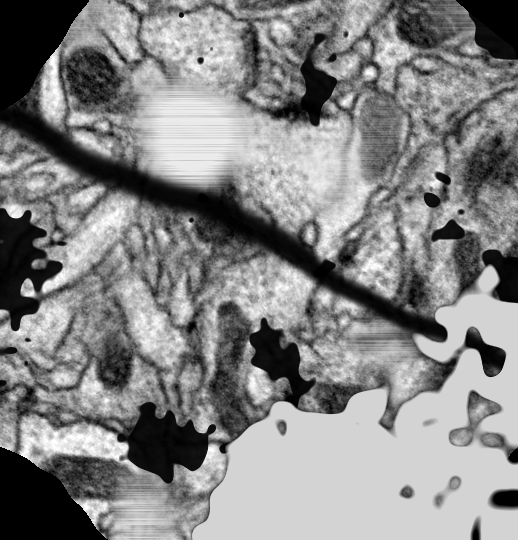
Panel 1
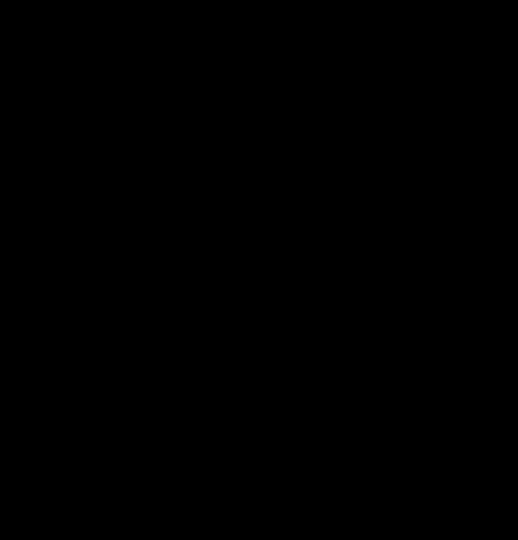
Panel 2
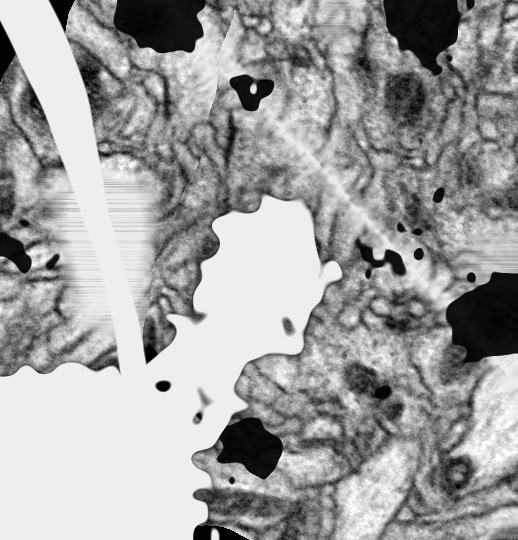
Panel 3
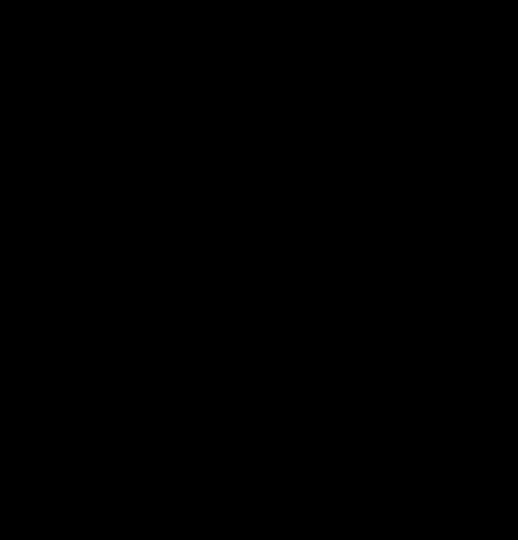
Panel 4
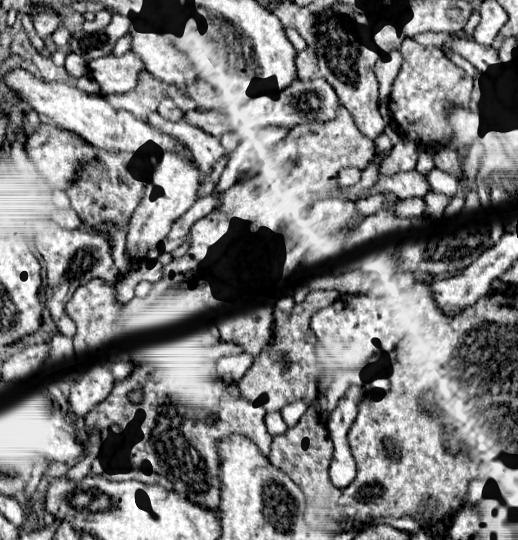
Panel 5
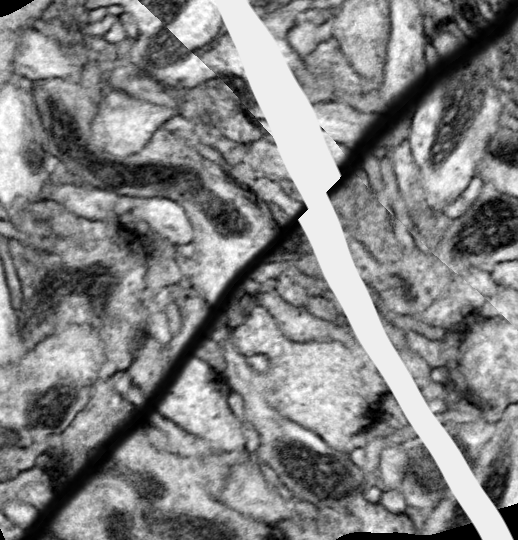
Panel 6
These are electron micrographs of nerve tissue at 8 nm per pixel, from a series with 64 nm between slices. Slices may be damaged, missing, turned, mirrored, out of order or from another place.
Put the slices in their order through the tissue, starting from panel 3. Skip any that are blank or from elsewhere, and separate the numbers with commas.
3, 1, 6, 5

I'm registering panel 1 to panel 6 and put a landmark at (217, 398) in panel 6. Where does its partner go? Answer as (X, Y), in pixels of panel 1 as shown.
(361, 247)

